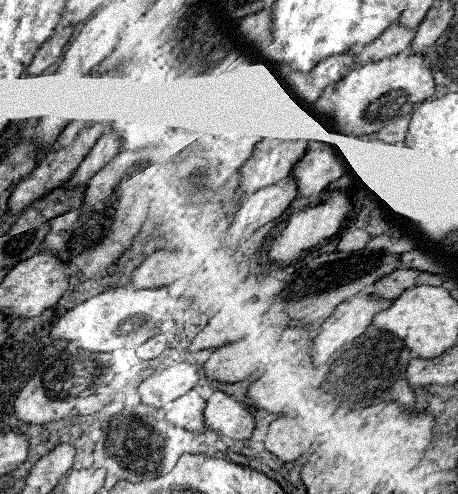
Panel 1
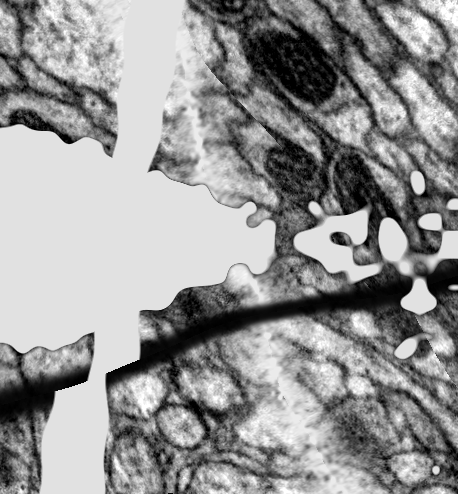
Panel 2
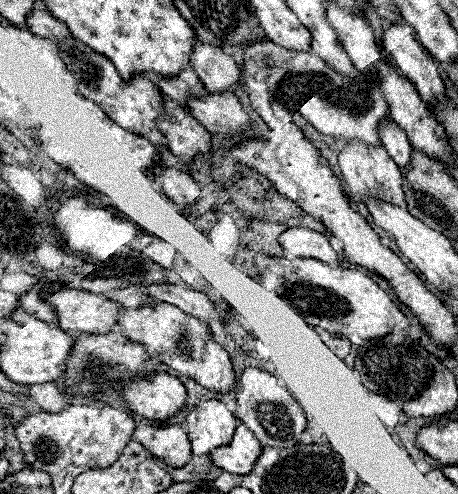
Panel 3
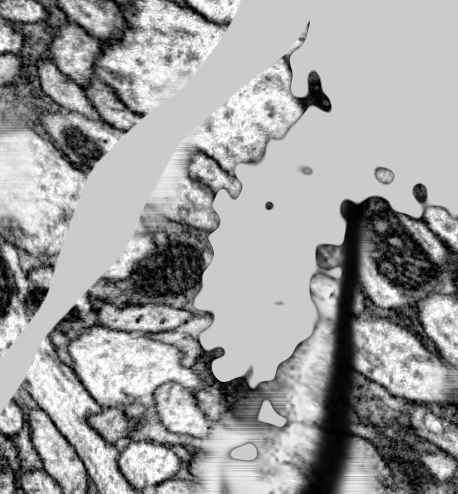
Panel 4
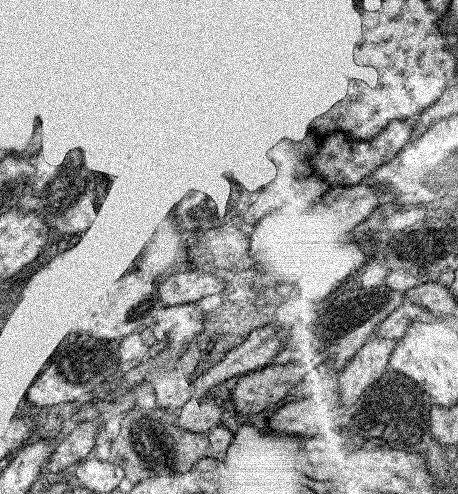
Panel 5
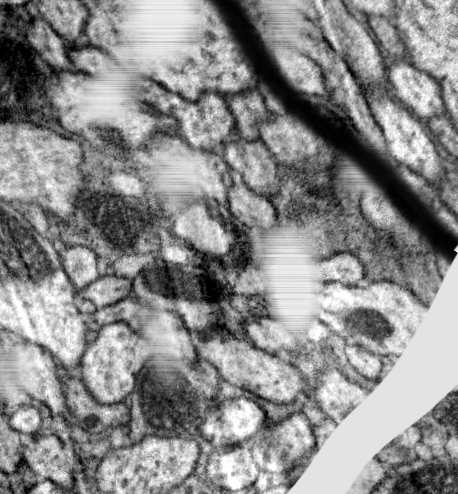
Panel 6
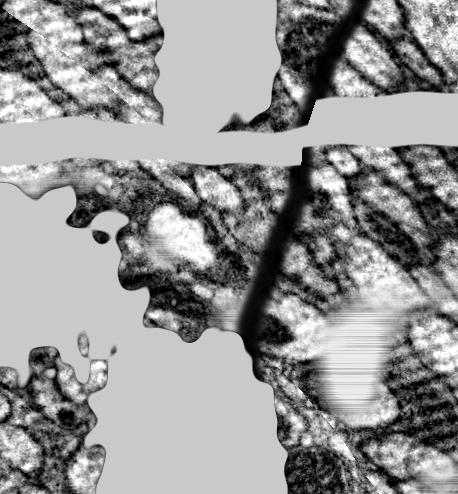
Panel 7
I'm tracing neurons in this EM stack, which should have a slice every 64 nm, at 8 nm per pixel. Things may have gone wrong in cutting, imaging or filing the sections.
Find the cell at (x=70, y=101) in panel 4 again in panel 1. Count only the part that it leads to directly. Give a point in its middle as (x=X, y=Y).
(x=435, y=22)

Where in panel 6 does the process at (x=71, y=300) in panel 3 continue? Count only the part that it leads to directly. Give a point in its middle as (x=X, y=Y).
(x=168, y=331)

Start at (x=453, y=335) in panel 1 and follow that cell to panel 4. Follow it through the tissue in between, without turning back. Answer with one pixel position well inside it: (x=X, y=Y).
(x=123, y=369)

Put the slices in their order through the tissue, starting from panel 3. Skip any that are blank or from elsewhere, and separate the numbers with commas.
3, 7, 6, 1, 5, 2, 4

